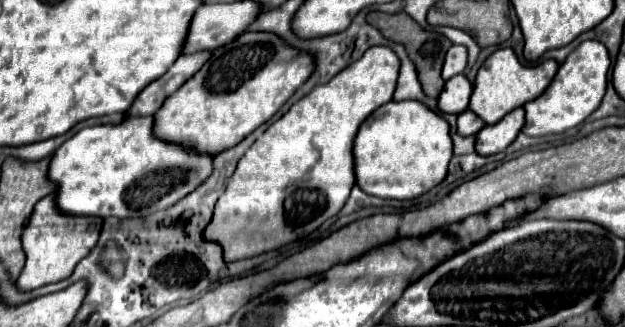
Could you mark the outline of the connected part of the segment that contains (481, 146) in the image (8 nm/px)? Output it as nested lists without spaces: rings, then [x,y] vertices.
[[[514,109],[496,125],[486,125],[476,135],[476,153],[478,155],[496,155],[502,153],[520,133],[524,125],[524,109]]]

